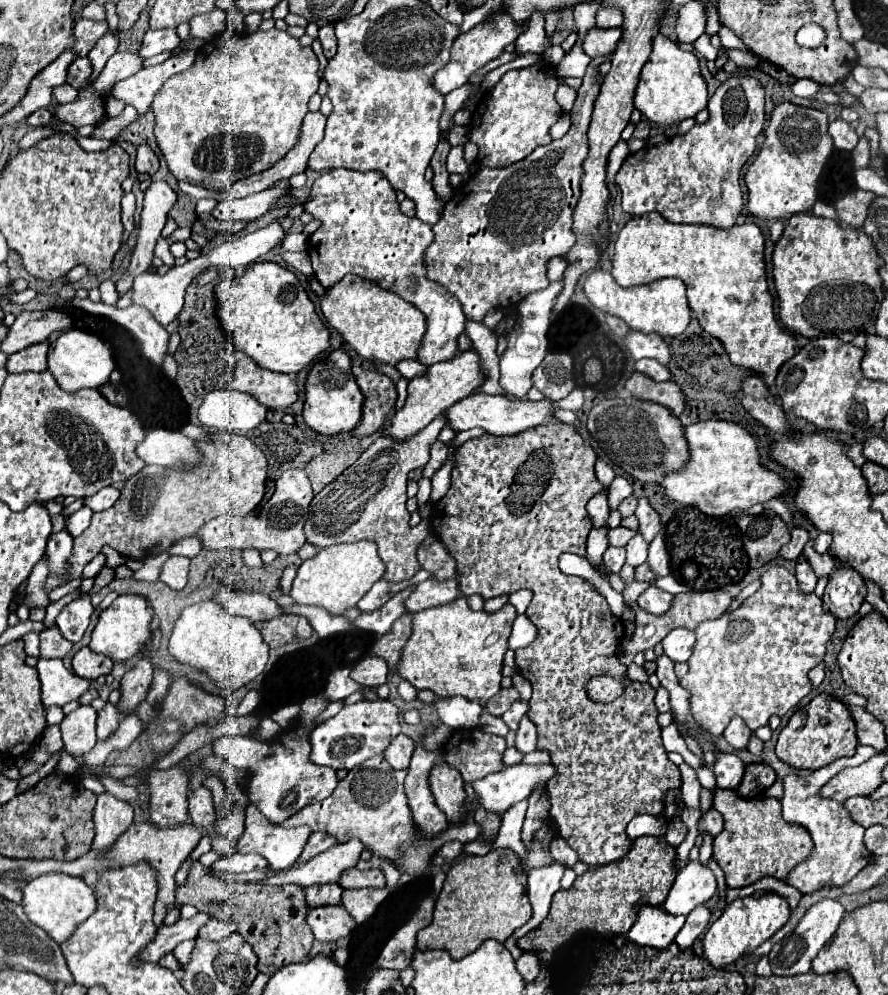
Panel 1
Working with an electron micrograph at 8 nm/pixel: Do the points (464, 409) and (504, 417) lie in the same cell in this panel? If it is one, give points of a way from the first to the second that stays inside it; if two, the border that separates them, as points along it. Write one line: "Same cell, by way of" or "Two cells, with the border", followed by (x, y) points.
Same cell, by way of (481, 422), (497, 421)

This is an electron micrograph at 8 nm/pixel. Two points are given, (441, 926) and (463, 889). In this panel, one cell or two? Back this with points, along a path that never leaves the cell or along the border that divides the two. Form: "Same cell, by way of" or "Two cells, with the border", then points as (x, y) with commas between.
Same cell, by way of (447, 923)

